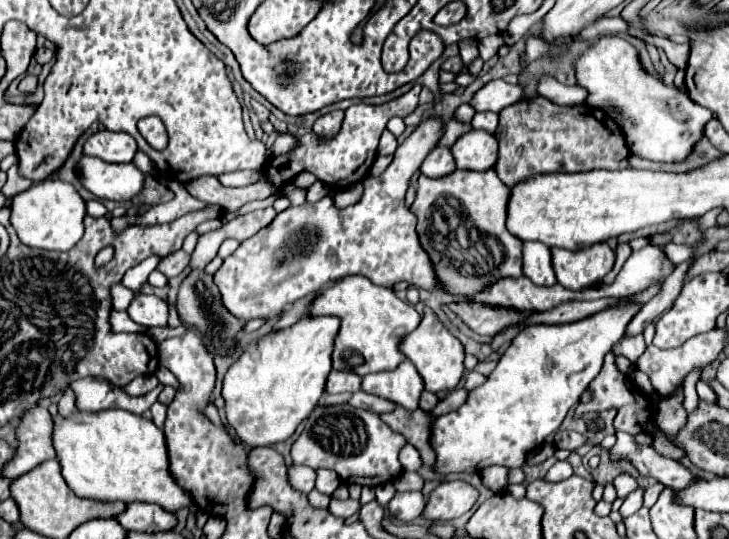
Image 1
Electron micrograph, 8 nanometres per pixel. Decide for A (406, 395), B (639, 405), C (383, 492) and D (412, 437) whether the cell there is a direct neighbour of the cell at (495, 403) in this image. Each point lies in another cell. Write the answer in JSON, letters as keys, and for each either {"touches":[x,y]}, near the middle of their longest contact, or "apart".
{"A":"apart","B":{"touches":[600,368]},"C":"apart","D":{"touches":[430,443]}}

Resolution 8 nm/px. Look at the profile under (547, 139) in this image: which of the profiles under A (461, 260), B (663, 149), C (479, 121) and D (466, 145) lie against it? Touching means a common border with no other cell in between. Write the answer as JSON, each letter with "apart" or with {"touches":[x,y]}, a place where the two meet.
{"A":{"touches":[500,179]},"B":{"touches":[626,140]},"C":{"touches":[497,123]},"D":{"touches":[497,150]}}

